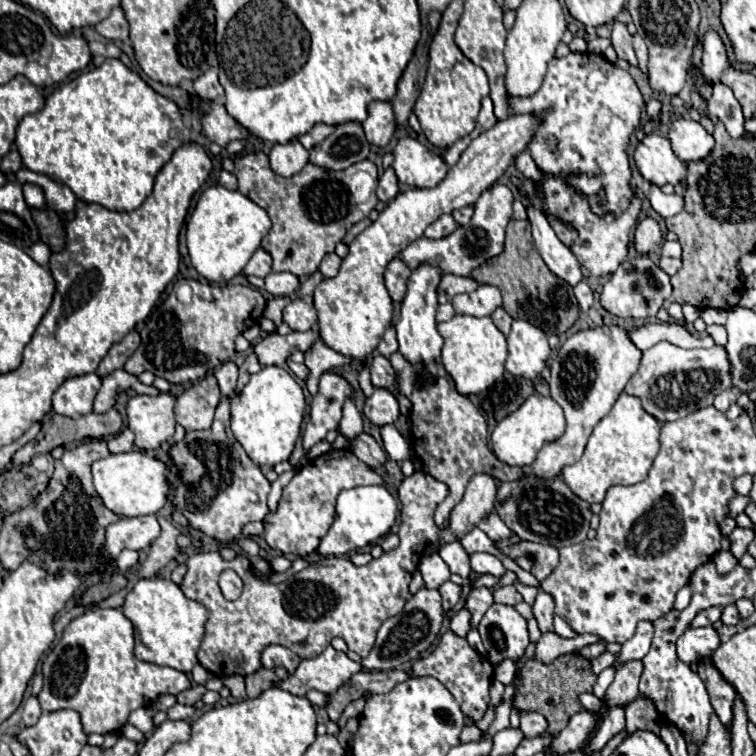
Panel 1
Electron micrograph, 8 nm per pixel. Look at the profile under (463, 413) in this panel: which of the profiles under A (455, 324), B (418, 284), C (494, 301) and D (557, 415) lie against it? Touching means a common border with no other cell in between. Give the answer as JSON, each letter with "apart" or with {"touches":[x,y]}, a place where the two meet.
{"A":{"touches":[454,385]},"B":{"touches":[415,363]},"C":"apart","D":{"touches":[497,457]}}

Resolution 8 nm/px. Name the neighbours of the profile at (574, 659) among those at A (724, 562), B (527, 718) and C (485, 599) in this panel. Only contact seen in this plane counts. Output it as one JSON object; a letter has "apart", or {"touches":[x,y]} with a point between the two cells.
{"A":"apart","B":{"touches":[541,715]},"C":"apart"}

